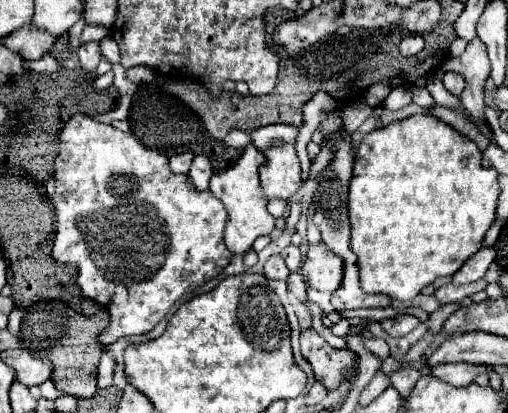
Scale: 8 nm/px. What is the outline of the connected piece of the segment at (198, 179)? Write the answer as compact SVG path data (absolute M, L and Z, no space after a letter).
M203 154L195 156L195 160L191 164L191 170L189 170L189 178L195 184L195 188L197 190L207 190L211 176L213 176L213 168L211 168L211 162L207 160L207 156L203 156Z

